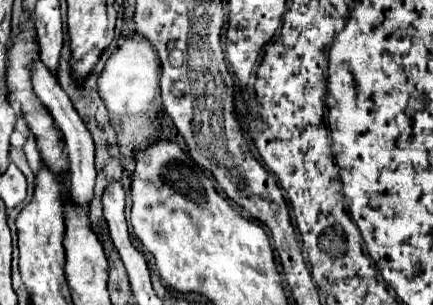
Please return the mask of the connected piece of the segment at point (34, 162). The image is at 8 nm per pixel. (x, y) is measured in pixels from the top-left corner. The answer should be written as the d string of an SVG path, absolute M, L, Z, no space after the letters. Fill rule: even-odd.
M29 135L23 151L25 151L25 155L27 155L27 161L29 161L29 167L31 167L33 175L37 175L39 169L41 169L41 159L39 159L39 151L37 151L37 147L35 147L35 137L33 137L33 135Z

